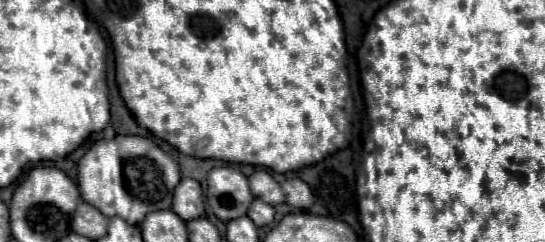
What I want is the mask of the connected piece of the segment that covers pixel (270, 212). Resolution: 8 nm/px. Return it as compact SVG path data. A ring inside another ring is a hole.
M254 198L252 204L250 204L248 218L254 220L256 226L268 226L274 220L274 206L270 206L270 204Z

